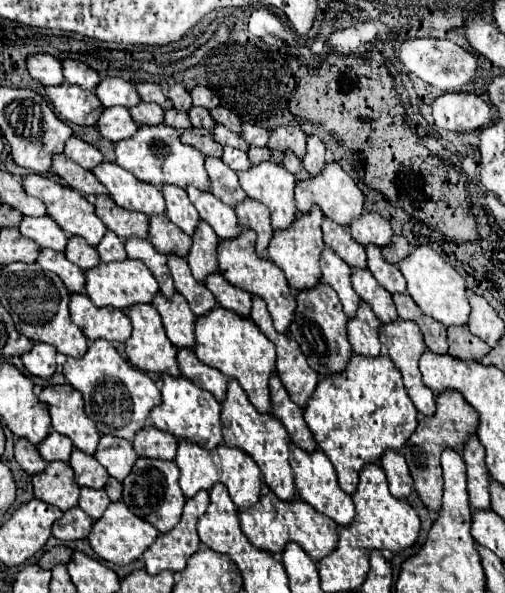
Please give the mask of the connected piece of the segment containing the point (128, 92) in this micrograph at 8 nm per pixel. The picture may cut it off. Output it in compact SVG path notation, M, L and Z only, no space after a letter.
M107 76L105 80L101 80L95 94L105 108L107 106L131 108L141 102L141 98L131 82L127 82L123 78L115 78L115 76Z

